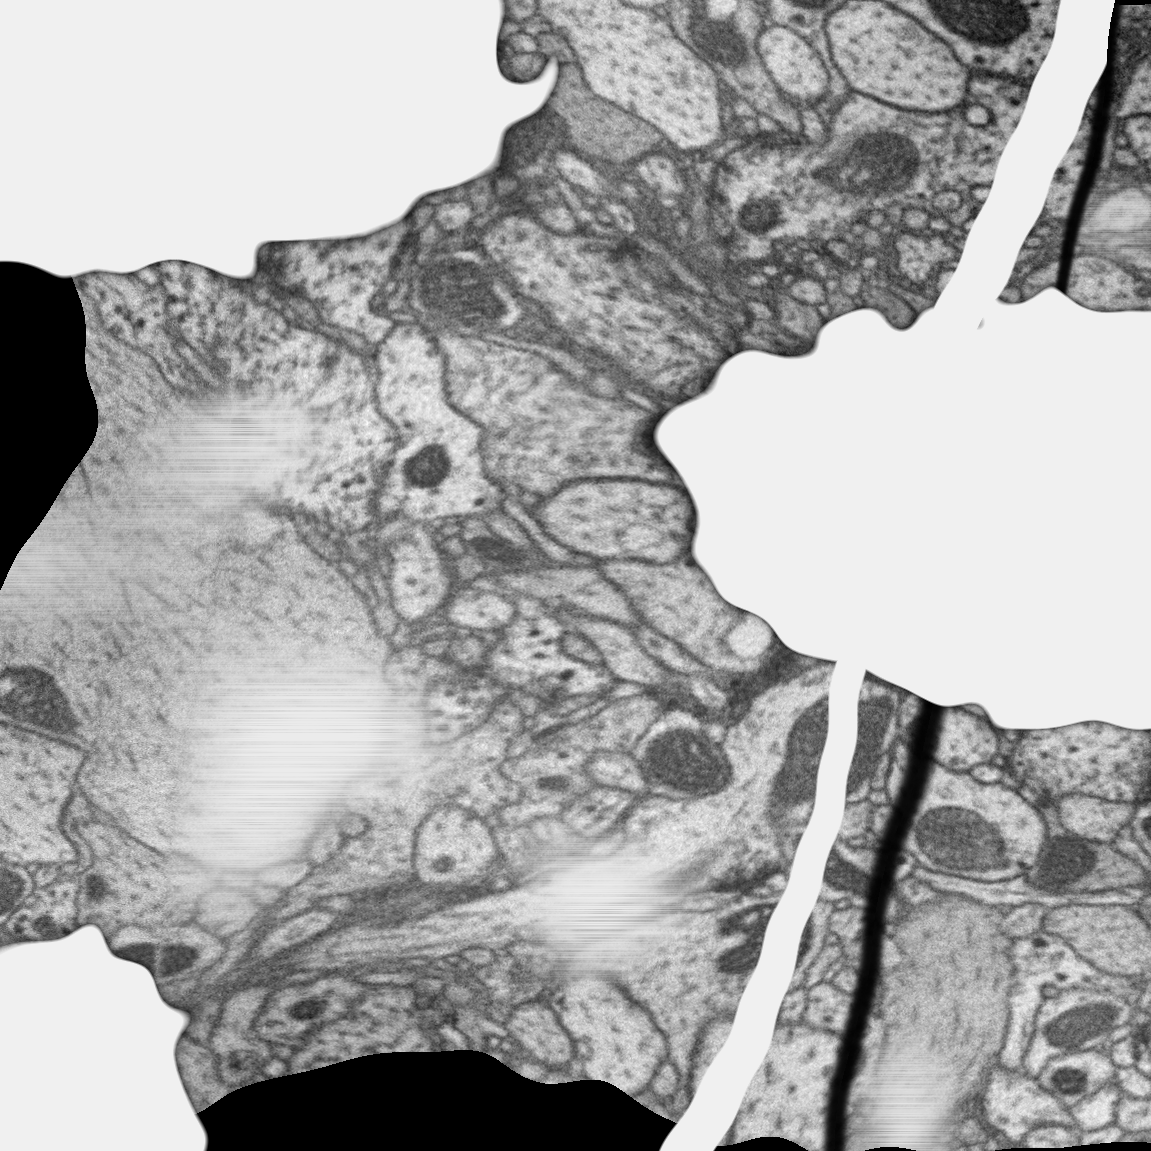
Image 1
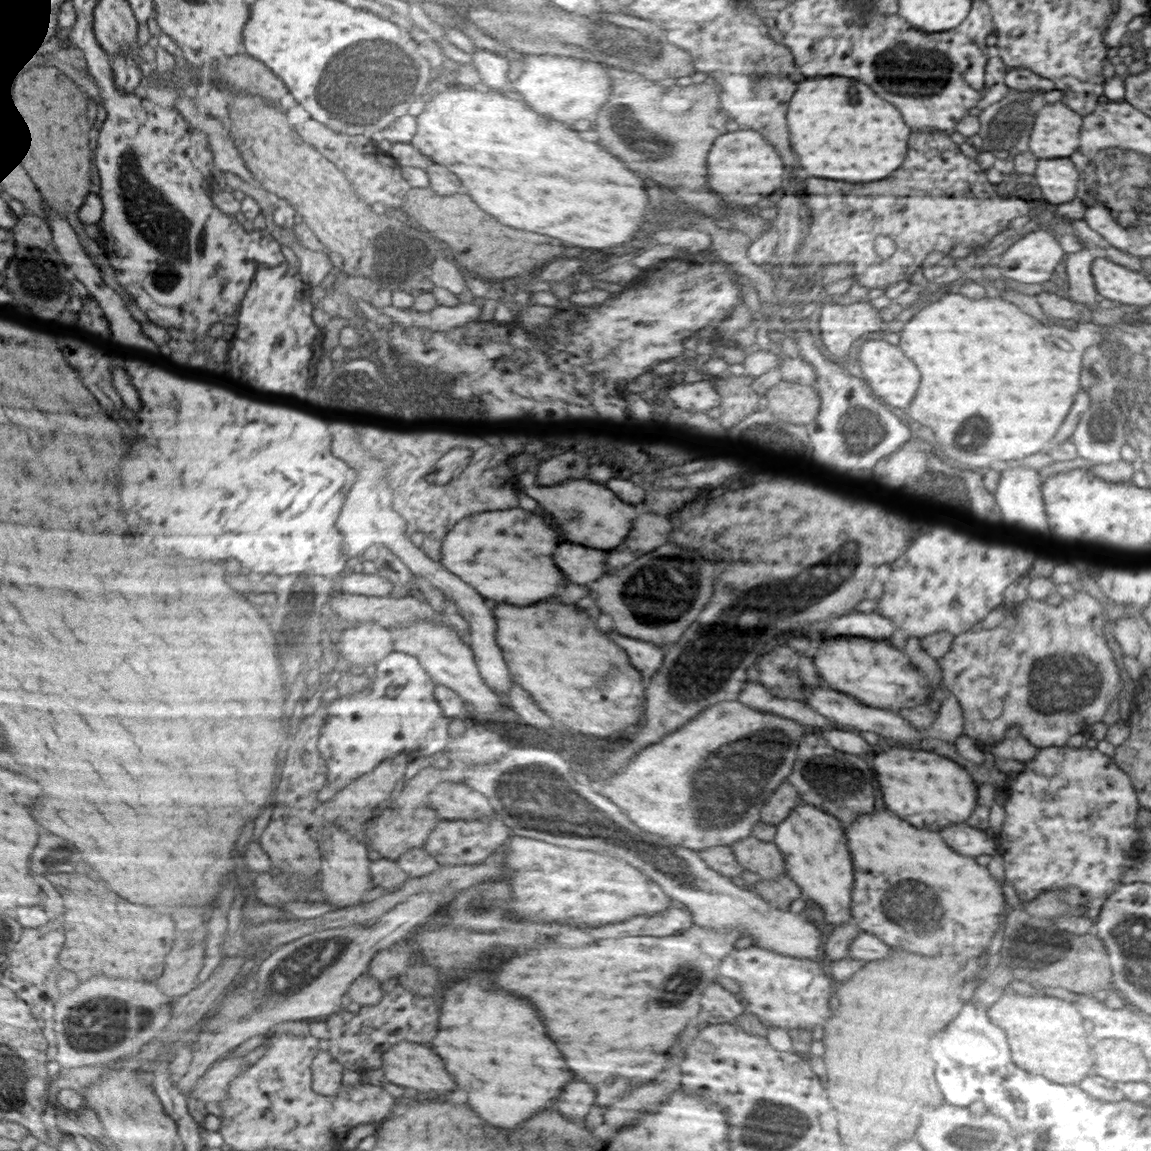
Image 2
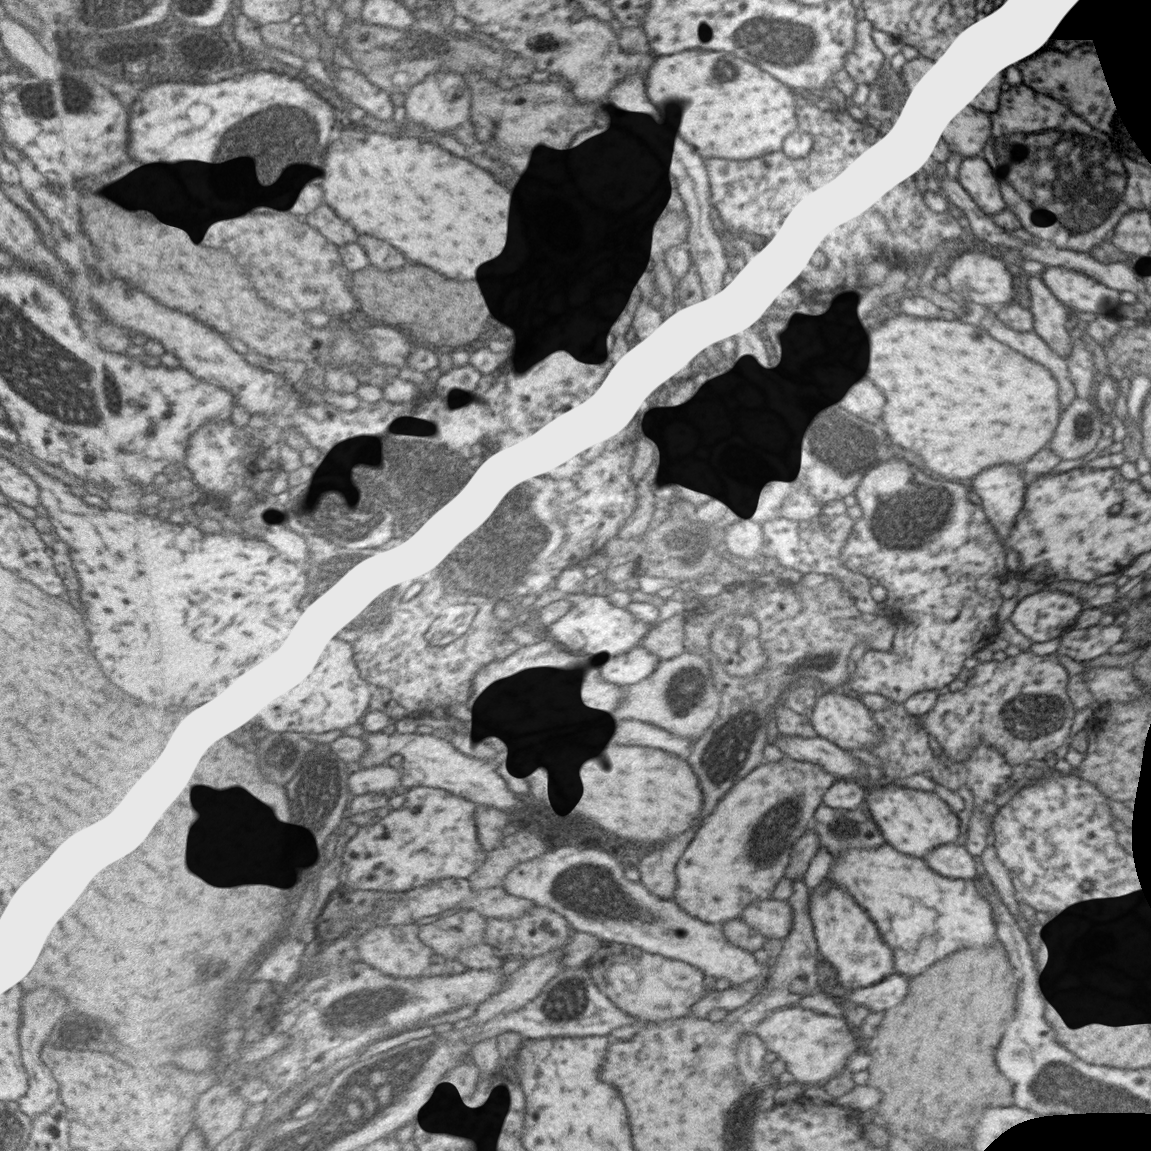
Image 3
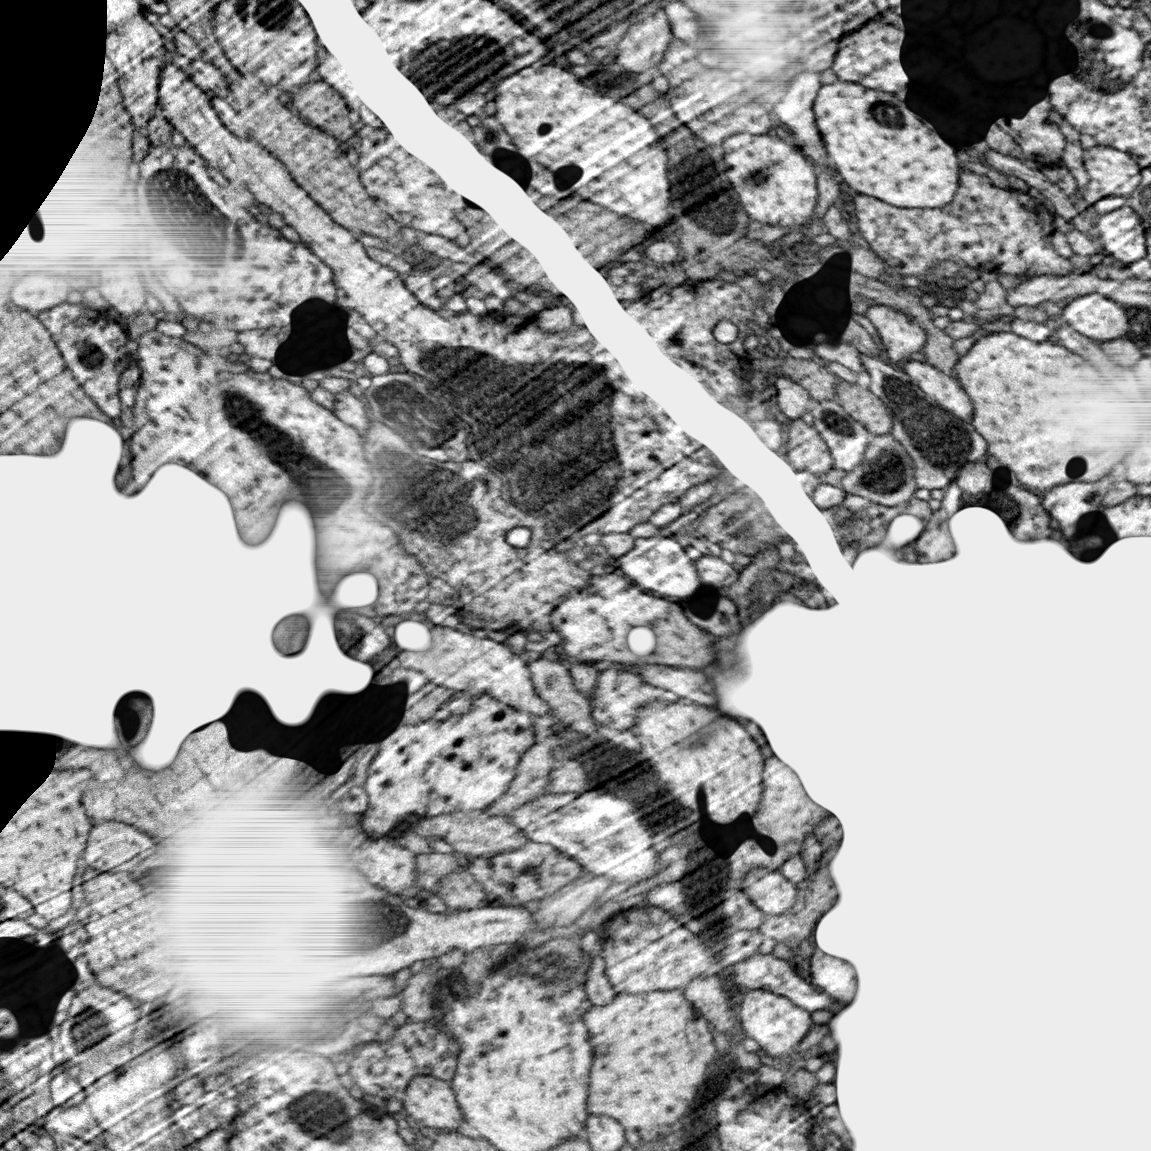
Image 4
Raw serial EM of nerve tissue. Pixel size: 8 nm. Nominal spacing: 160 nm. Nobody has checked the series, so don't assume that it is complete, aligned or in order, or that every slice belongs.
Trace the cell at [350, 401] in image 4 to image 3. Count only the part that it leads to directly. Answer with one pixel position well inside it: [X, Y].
[293, 545]

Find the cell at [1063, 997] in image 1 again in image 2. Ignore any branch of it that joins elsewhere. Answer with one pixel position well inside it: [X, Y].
[955, 1141]

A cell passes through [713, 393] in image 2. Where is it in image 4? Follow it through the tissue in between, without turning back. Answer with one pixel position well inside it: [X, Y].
[794, 399]

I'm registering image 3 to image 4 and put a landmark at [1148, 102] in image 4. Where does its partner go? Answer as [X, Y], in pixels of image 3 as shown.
[945, 8]

